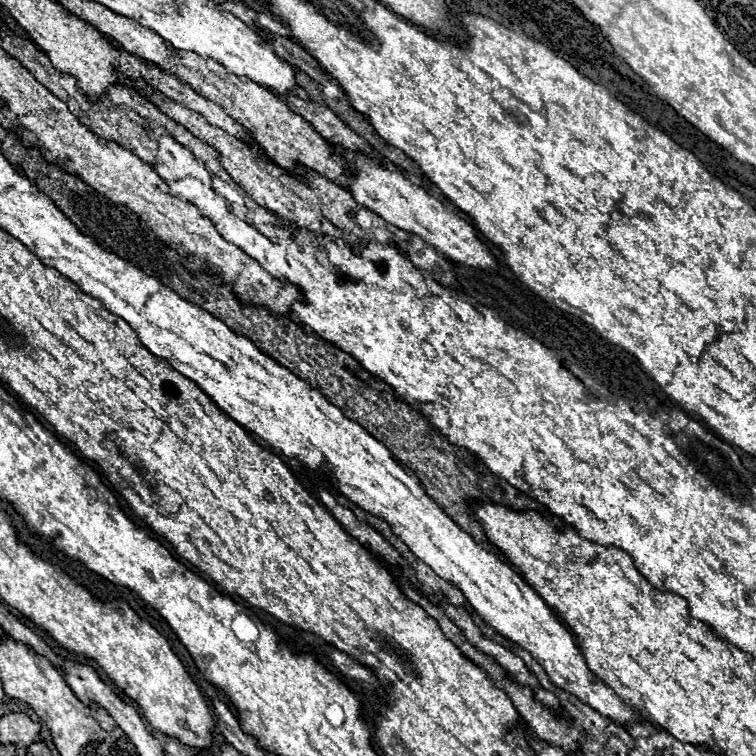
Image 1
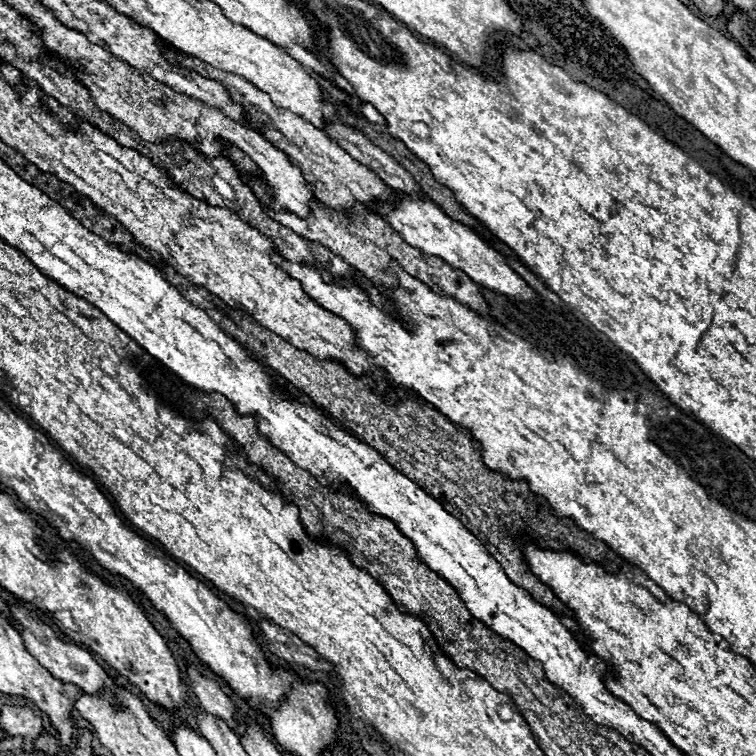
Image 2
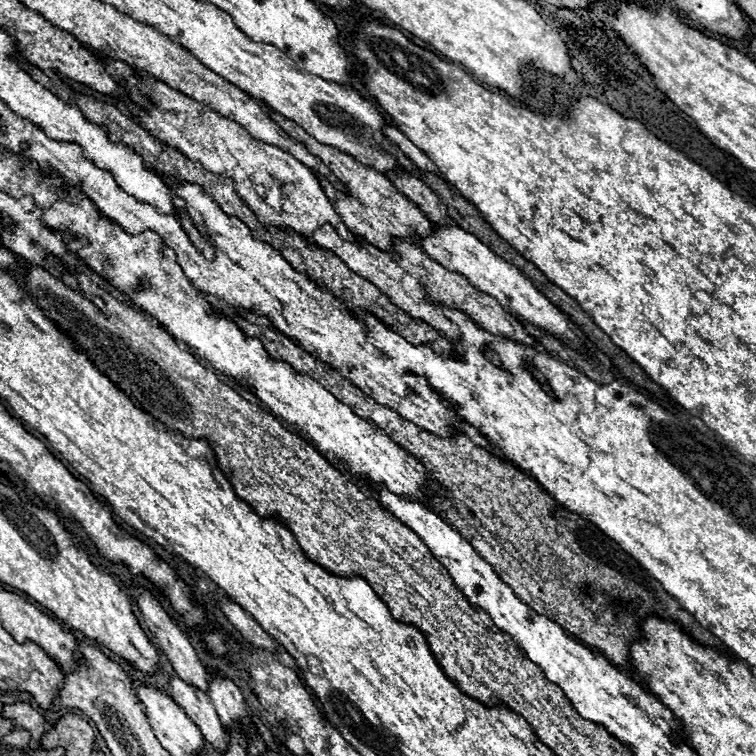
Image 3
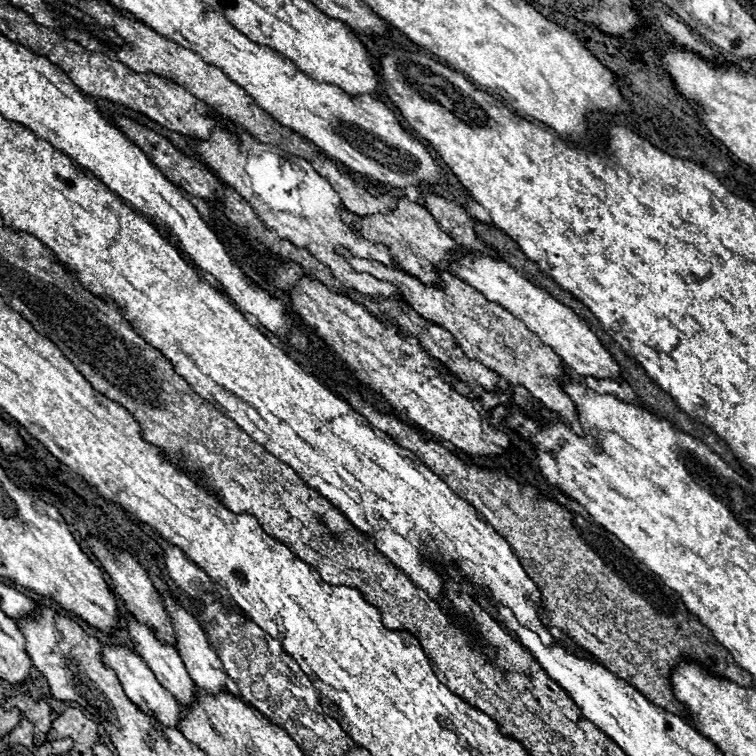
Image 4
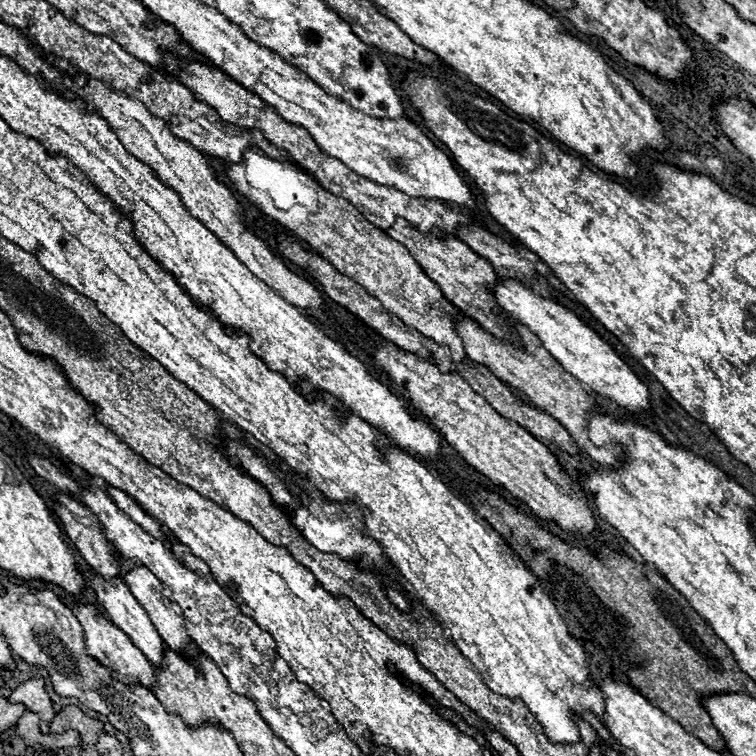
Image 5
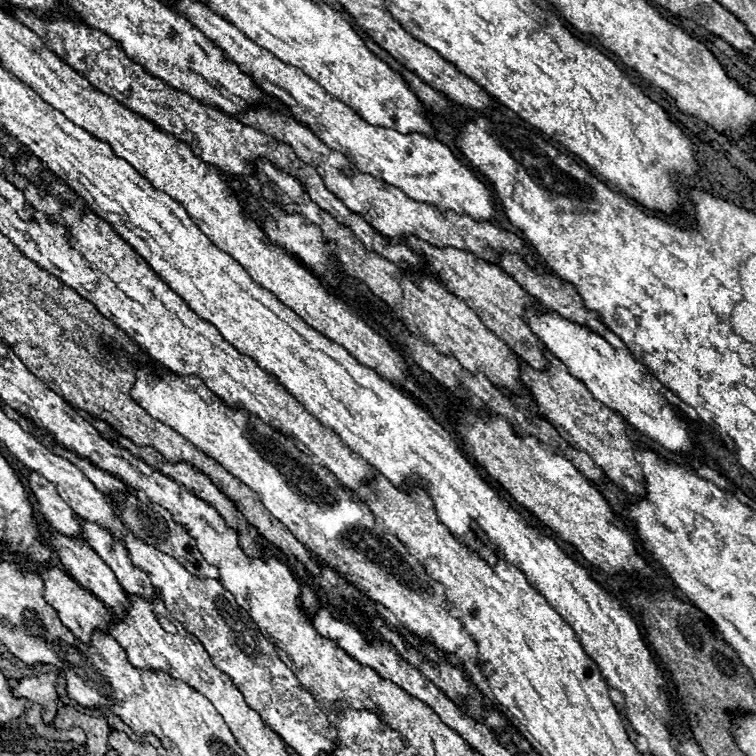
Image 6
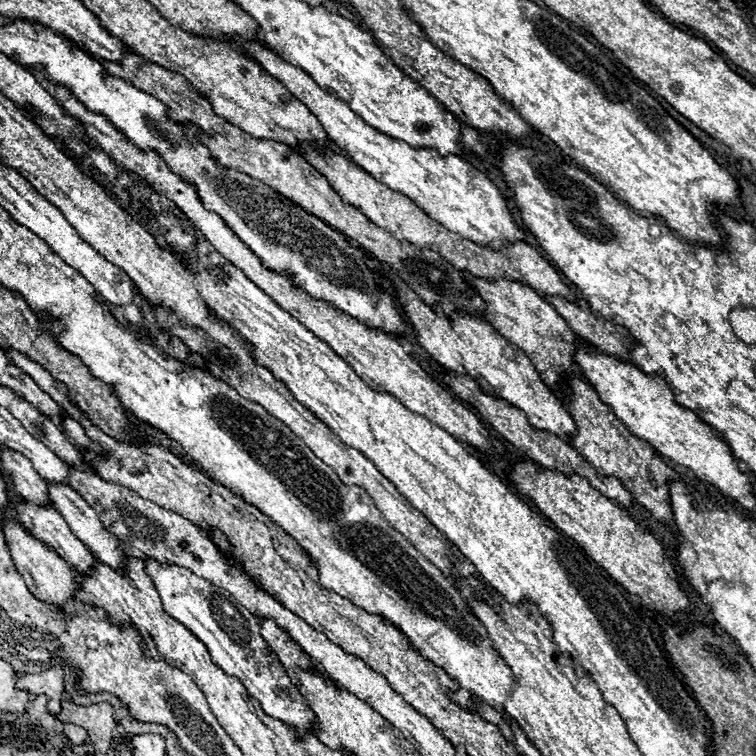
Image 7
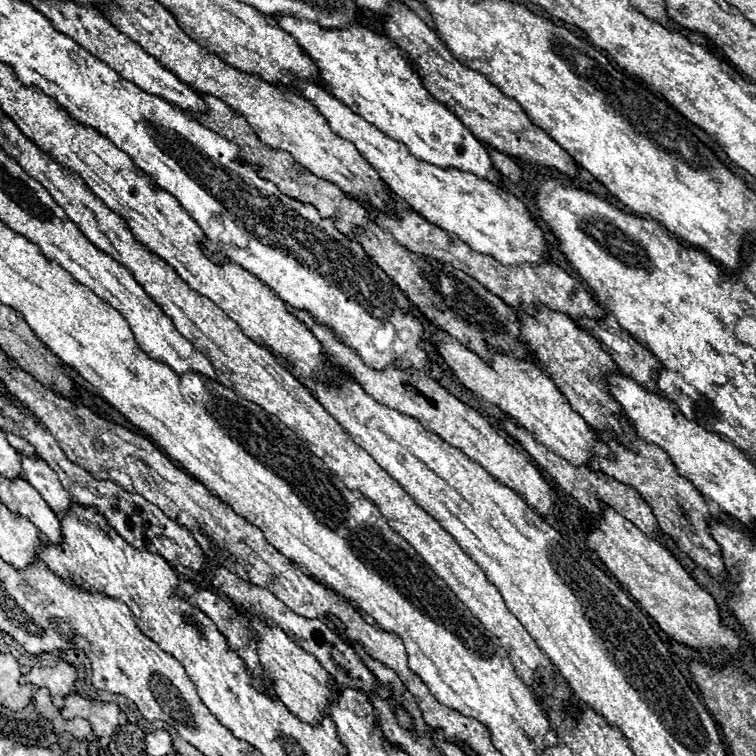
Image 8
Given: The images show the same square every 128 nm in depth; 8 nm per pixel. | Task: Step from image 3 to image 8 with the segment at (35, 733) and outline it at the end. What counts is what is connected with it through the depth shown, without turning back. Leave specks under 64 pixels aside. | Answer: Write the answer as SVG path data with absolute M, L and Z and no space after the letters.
M60 662L54 668L32 668L28 674L20 678L20 684L30 682L36 688L50 688L52 704L56 704L56 708L62 708L64 698L68 696L68 692L74 690L74 680L76 670L70 664Z

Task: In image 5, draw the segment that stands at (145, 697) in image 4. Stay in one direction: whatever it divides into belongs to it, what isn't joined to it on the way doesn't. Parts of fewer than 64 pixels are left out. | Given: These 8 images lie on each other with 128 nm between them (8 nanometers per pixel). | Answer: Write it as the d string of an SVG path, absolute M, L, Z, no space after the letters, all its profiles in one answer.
M78 602L78 606L74 606L72 612L76 614L78 622L84 628L86 648L88 648L88 654L92 658L100 660L100 664L106 664L110 668L112 676L116 676L116 680L120 680L122 684L144 684L150 692L154 692L154 688L156 688L156 674L154 674L152 664L146 660L146 656L130 642L130 638L118 626L114 626L110 620L100 616L96 612L96 608L90 606L90 604Z

